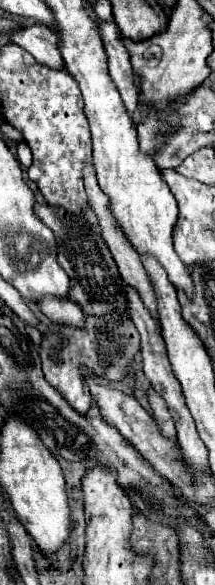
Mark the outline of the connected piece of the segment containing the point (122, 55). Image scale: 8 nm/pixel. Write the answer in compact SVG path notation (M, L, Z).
M99 20L99 30L101 30L105 50L109 54L109 74L117 84L129 114L133 114L137 110L137 88L133 84L133 68L129 62L129 52L121 44L115 24Z

